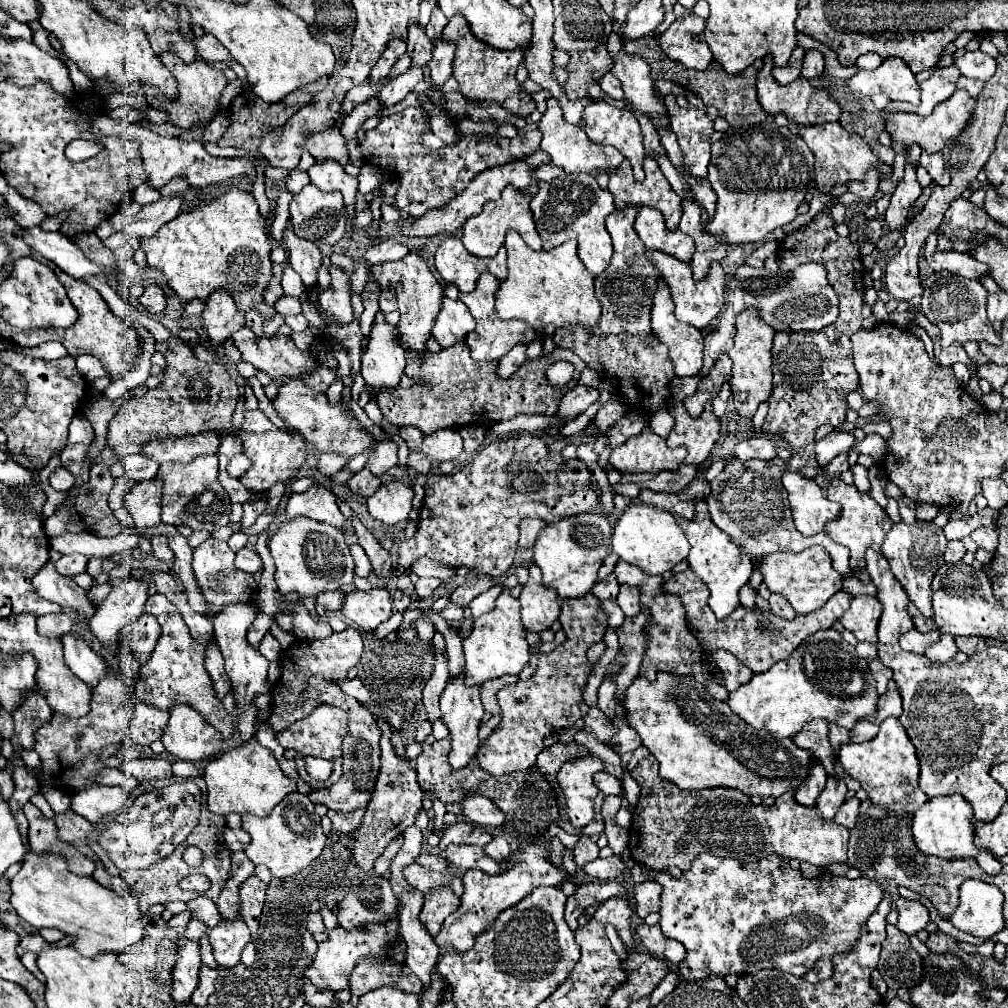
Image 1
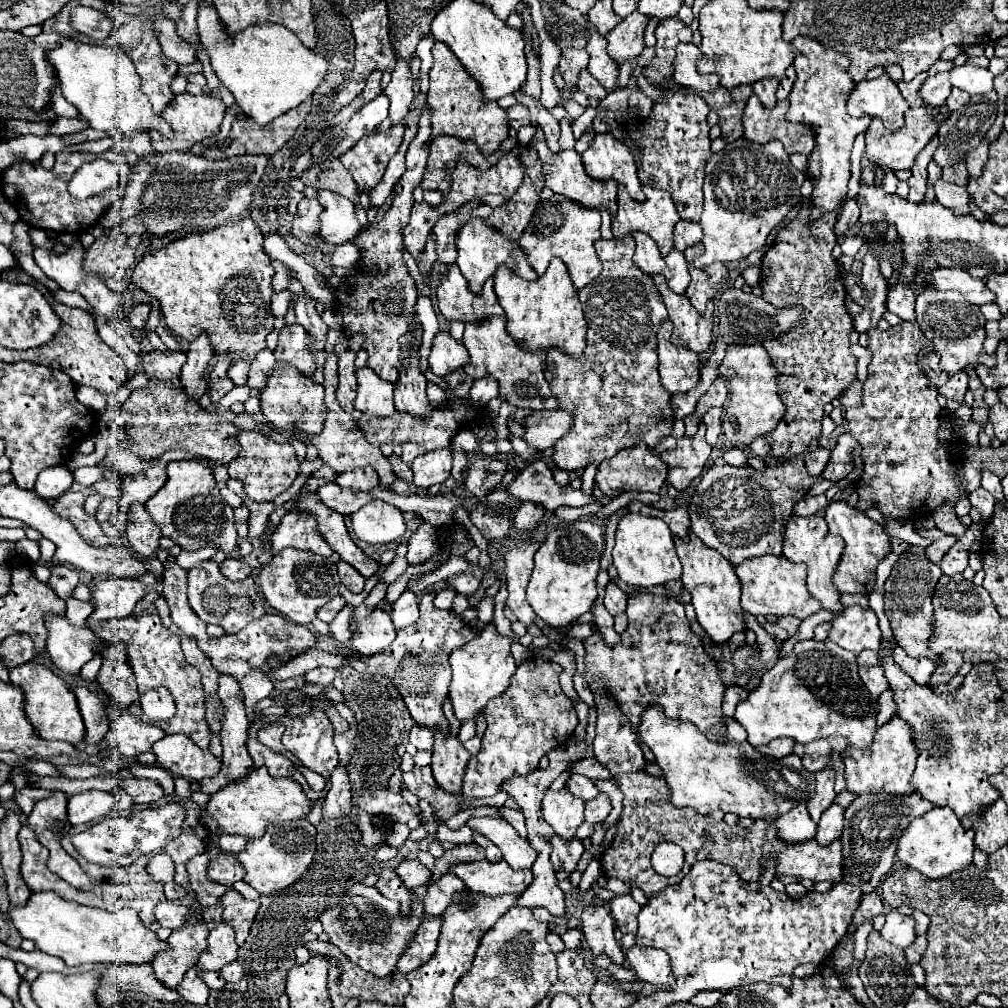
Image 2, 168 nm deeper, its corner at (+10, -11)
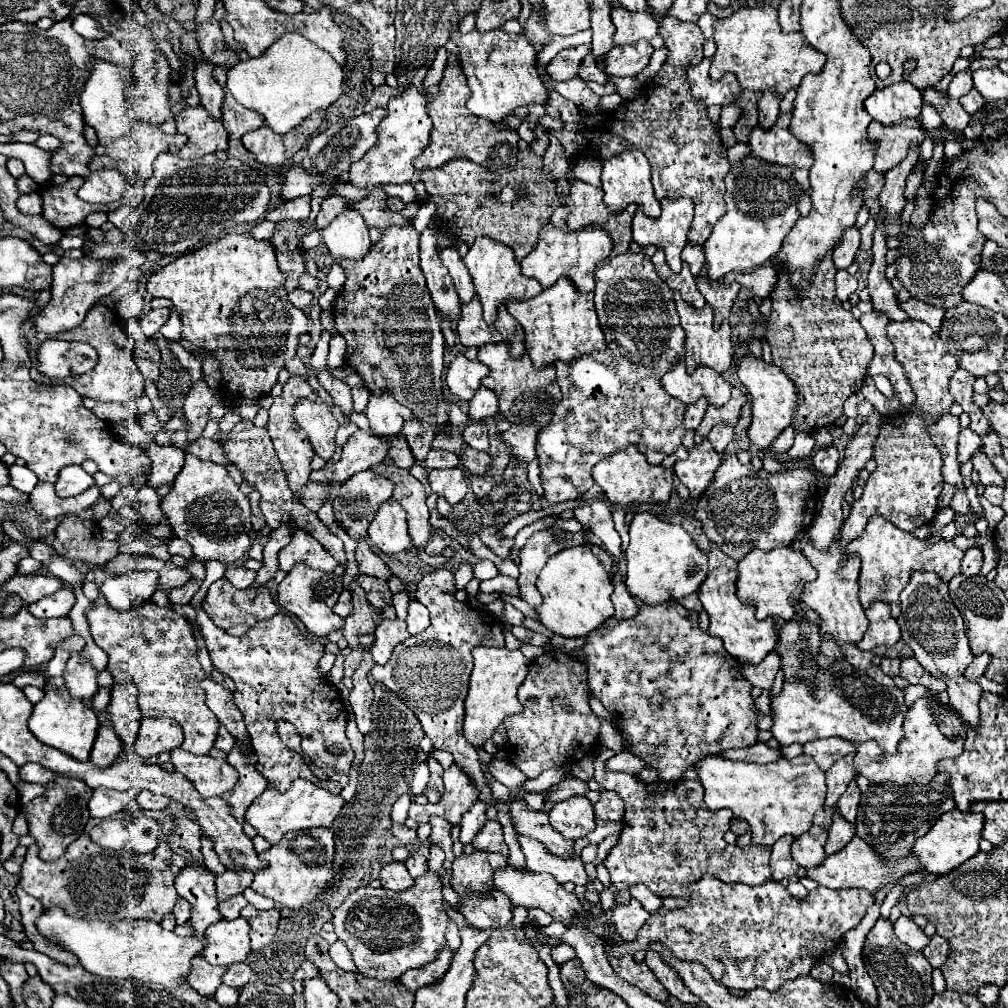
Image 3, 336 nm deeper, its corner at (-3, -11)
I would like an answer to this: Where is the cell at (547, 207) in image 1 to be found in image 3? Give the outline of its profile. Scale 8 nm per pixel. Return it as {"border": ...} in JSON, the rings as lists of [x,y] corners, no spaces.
{"border":[[[549,223],[543,227],[543,231],[539,231],[535,249],[521,261],[521,271],[523,275],[537,279],[543,289],[555,285],[557,279],[567,277],[577,287],[577,291],[589,293],[595,287],[595,279],[593,279],[595,265],[603,261],[605,257],[609,257],[609,253],[611,253],[611,237],[601,227],[585,227],[581,231],[563,231]]]}

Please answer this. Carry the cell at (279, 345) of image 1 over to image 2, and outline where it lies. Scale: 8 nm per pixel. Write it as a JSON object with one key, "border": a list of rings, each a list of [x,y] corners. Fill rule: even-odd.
{"border":[[[276,363],[266,377],[266,385],[260,391],[260,411],[270,425],[276,429],[290,429],[298,423],[298,429],[308,433],[320,433],[324,423],[324,387],[304,373],[300,373],[292,363]],[[298,413],[312,413],[312,415],[298,415]]]}

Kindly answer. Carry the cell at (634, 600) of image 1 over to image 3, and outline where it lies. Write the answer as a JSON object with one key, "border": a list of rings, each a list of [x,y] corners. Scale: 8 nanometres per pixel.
{"border":[[[615,573],[613,575],[613,605],[615,605],[615,617],[617,619],[629,619],[629,617],[635,617],[639,607],[637,603],[633,601],[633,597],[627,593],[627,587],[623,583],[623,577],[621,573]]]}

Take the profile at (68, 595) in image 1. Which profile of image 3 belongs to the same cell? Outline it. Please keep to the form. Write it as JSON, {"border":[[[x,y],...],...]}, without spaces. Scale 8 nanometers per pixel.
{"border":[[[71,655],[71,659],[67,661],[67,669],[63,671],[65,687],[71,697],[91,701],[93,695],[99,691],[95,677],[97,671],[81,655]]]}

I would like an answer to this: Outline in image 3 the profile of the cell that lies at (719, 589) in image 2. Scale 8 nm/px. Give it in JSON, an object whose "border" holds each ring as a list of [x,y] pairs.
{"border":[[[717,545],[711,547],[707,553],[709,557],[709,575],[705,583],[699,589],[699,599],[705,607],[705,611],[711,617],[709,635],[719,637],[727,649],[729,655],[733,655],[739,663],[747,665],[759,665],[769,653],[775,651],[777,645],[777,633],[775,633],[775,621],[773,619],[755,619],[755,609],[743,605],[737,599],[735,593],[735,579],[737,579],[737,561],[729,559]]]}

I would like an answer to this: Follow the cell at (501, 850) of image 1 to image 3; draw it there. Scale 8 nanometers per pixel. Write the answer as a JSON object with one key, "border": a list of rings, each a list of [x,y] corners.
{"border":[[[487,821],[485,827],[475,835],[473,847],[485,849],[485,851],[491,851],[491,853],[507,855],[509,849],[507,849],[507,845],[505,845],[505,841],[503,841],[501,823],[499,823],[499,821]]]}

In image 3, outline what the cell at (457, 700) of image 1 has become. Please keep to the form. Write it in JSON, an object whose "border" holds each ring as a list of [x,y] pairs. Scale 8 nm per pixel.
{"border":[[[455,763],[451,765],[449,771],[445,771],[443,785],[445,785],[445,791],[437,805],[427,803],[422,806],[412,802],[408,817],[417,823],[427,823],[431,815],[439,815],[439,817],[447,819],[447,823],[451,827],[459,825],[463,813],[469,811],[469,807],[477,801],[479,791],[475,789],[475,785],[471,785],[471,779],[463,771],[459,771],[459,767]]]}

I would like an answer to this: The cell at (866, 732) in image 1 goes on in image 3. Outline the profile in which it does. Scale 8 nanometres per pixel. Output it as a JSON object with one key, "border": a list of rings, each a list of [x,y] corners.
{"border":[[[839,737],[817,739],[817,741],[803,745],[803,753],[813,757],[821,771],[827,771],[831,767],[831,763],[835,763],[837,759],[841,759],[849,753],[855,753],[855,743],[849,743],[849,741],[839,739]]]}

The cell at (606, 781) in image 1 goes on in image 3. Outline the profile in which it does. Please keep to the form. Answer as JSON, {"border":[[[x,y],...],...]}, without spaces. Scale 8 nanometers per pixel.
{"border":[[[565,779],[559,785],[553,785],[553,787],[549,787],[545,791],[545,805],[555,805],[559,801],[565,801],[565,799],[573,797],[573,795],[587,797],[595,805],[599,801],[599,795],[601,793],[599,791],[591,791],[587,787],[587,783],[581,781],[581,779]]]}

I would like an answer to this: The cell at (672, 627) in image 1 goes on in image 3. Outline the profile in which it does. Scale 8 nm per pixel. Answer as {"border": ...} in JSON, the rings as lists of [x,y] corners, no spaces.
{"border":[[[679,603],[659,607],[641,605],[635,617],[613,617],[599,631],[591,633],[585,639],[583,651],[591,693],[613,713],[613,723],[625,737],[629,751],[655,767],[663,781],[679,781],[685,769],[711,753],[757,743],[757,709],[751,697],[753,685],[743,677],[737,659],[727,655],[721,639],[701,633],[695,611]]]}

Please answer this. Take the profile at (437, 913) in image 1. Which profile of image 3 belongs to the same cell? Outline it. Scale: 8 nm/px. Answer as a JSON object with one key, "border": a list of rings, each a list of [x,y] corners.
{"border":[[[445,947],[441,953],[439,953],[439,959],[435,963],[429,963],[425,967],[419,967],[419,969],[411,969],[407,971],[399,981],[411,991],[415,993],[419,987],[427,987],[427,983],[435,983],[435,979],[439,979],[439,975],[443,975],[443,971],[447,971],[451,963],[451,951]]]}

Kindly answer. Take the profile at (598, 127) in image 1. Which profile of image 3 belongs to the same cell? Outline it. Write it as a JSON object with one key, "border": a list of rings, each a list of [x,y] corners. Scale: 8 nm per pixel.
{"border":[[[633,149],[633,151],[623,151],[621,155],[615,155],[603,163],[603,193],[605,193],[605,205],[611,209],[611,213],[623,211],[627,205],[639,205],[643,213],[649,217],[659,217],[661,215],[661,205],[653,195],[653,185],[651,185],[651,167],[647,163],[647,157]]]}

